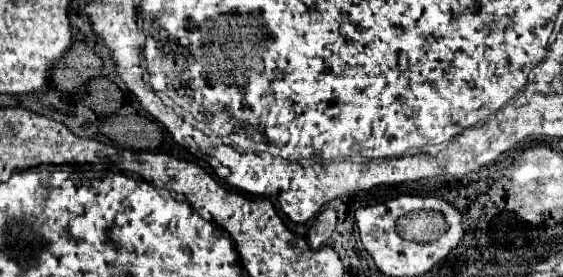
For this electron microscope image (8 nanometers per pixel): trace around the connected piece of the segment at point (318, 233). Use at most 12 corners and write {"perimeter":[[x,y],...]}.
{"perimeter":[[335,209],[321,211],[309,229],[309,245],[319,249],[337,223]]}

